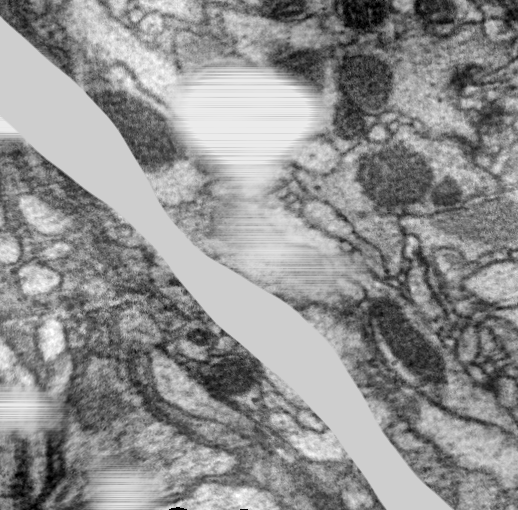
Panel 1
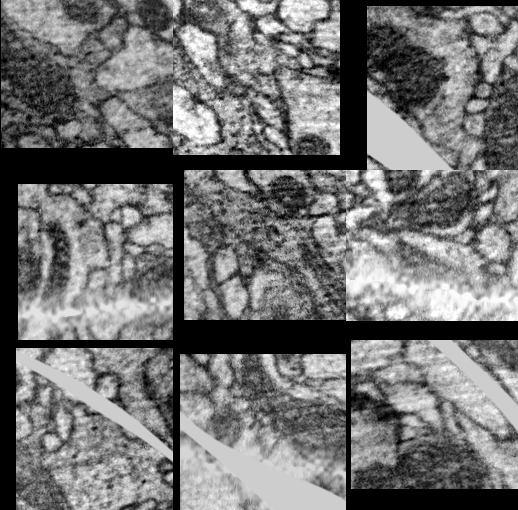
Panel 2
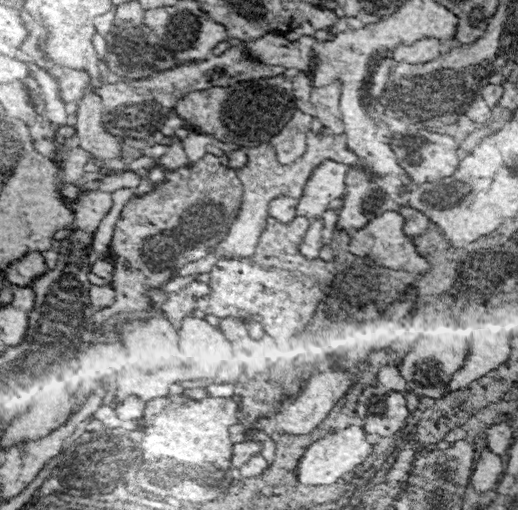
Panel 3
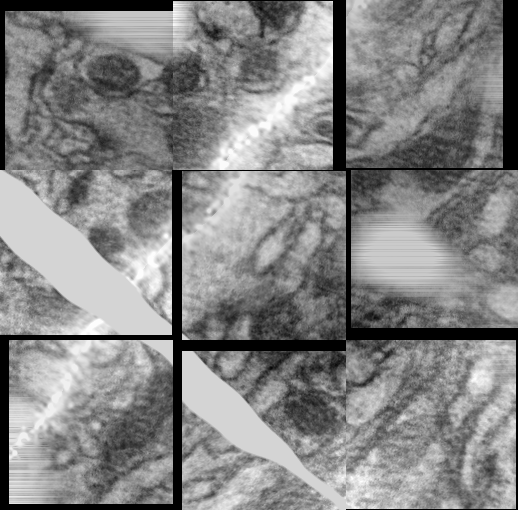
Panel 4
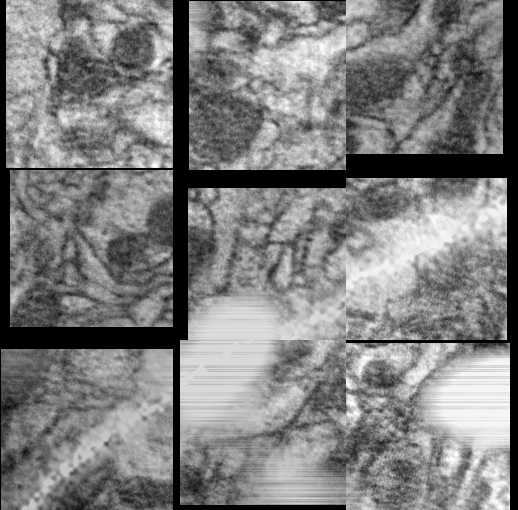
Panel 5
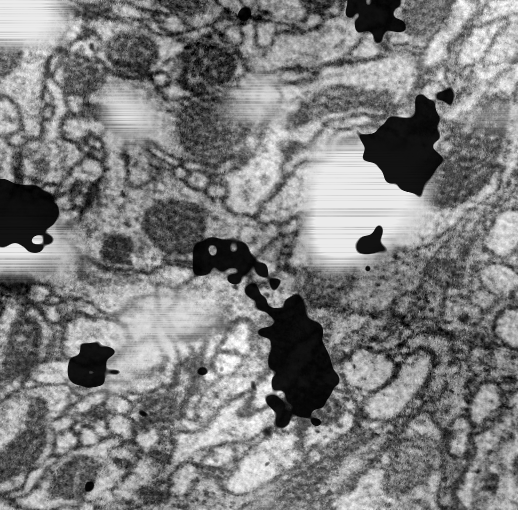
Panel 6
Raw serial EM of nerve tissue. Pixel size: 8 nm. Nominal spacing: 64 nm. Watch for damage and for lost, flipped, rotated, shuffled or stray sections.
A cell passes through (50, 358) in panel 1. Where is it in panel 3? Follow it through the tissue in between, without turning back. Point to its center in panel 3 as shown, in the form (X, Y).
(499, 437)

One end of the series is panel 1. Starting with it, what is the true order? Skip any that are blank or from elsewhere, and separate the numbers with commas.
1, 4, 6, 5, 3, 2

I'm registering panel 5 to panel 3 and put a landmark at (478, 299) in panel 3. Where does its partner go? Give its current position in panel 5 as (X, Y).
(441, 293)

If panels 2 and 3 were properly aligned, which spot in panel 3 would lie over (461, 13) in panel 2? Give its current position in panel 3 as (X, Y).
(127, 194)

